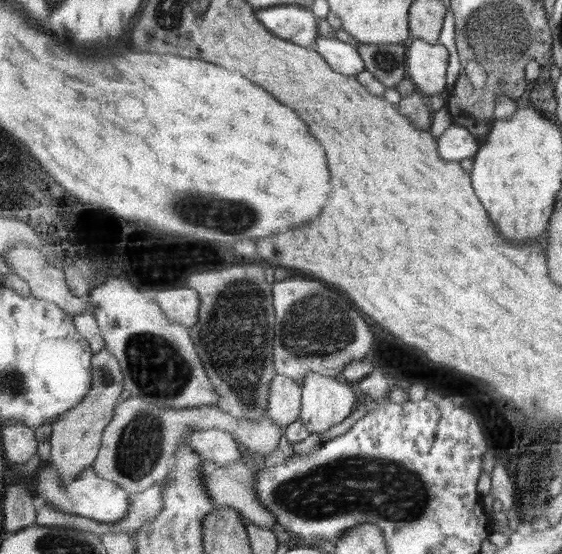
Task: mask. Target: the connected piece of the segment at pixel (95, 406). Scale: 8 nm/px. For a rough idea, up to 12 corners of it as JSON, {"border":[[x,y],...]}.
{"border":[[92,357],[92,391],[52,423],[49,463],[91,469],[123,393],[118,359]]}

